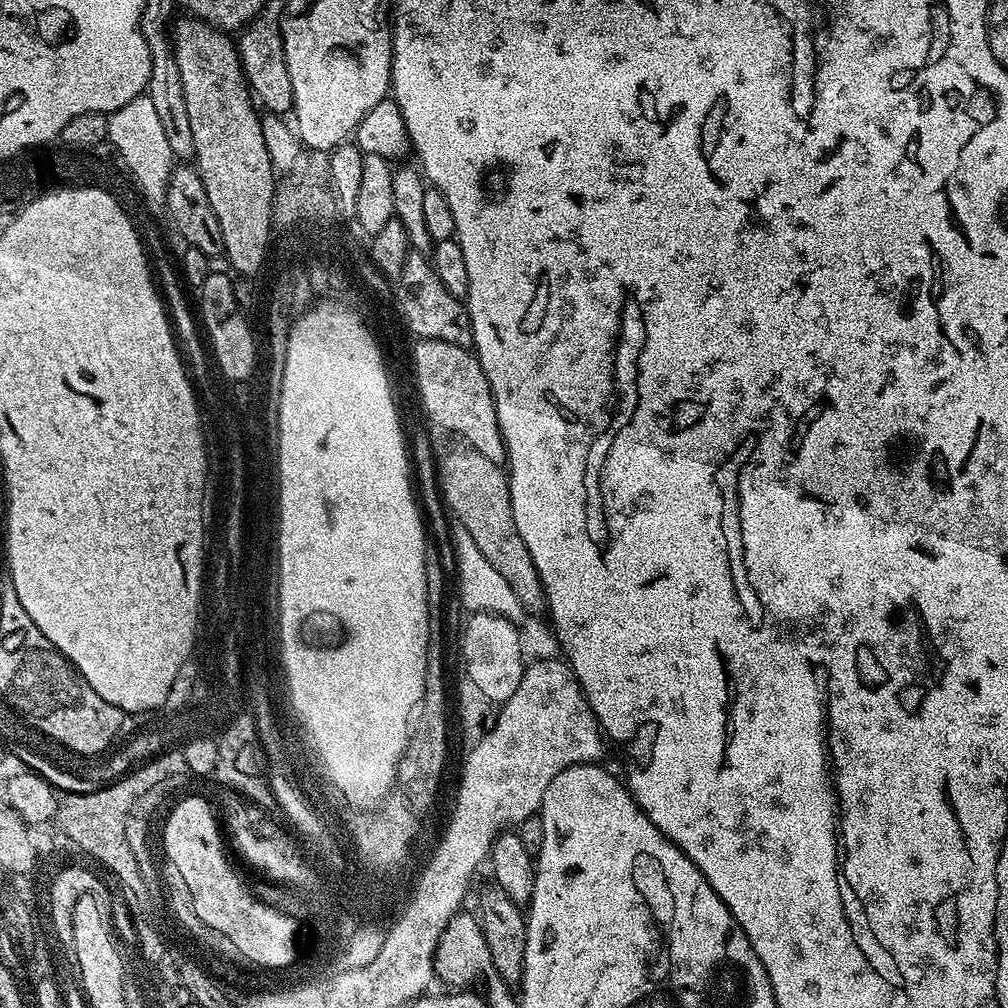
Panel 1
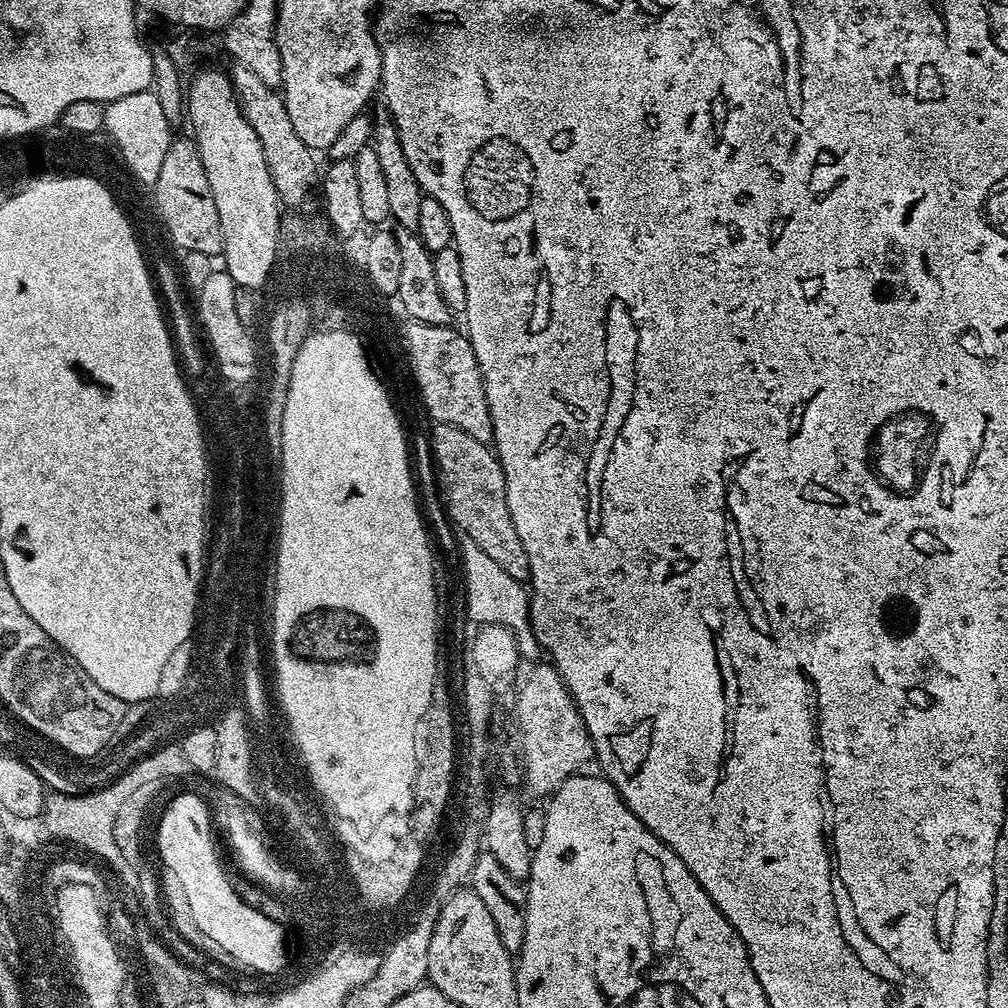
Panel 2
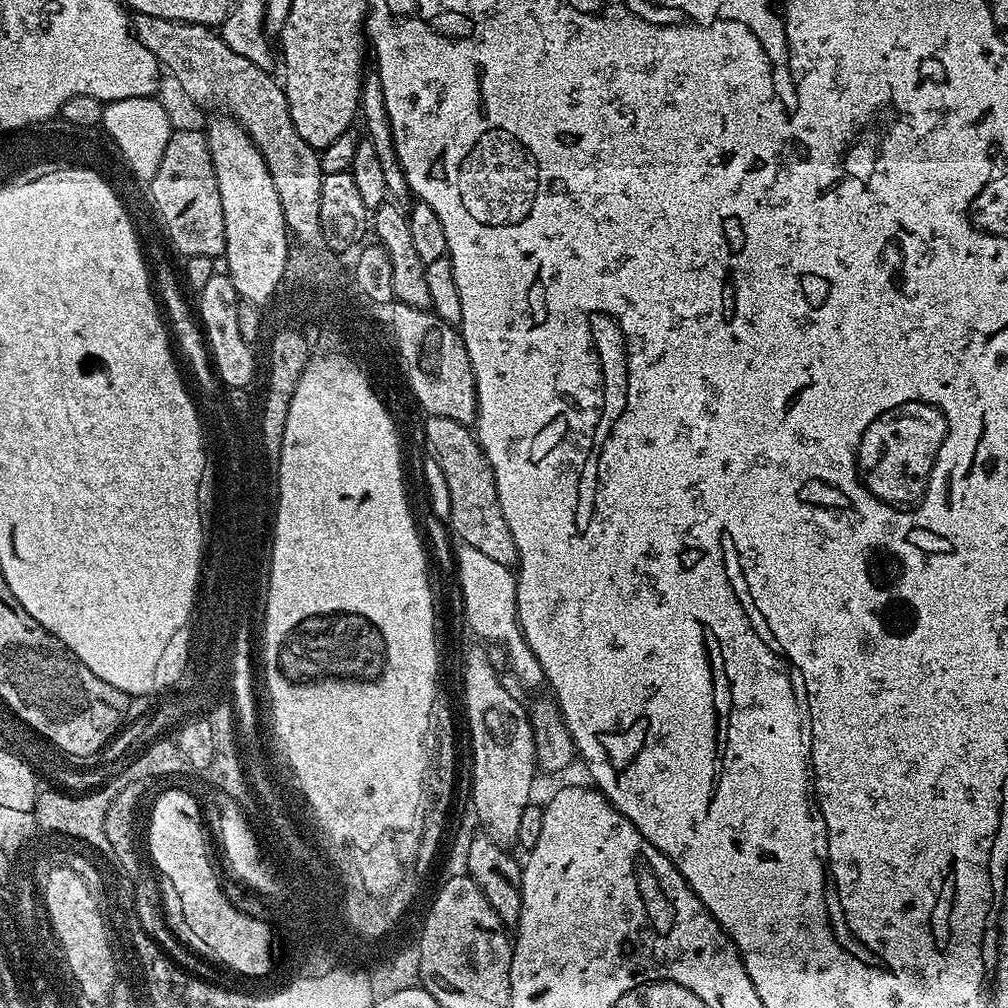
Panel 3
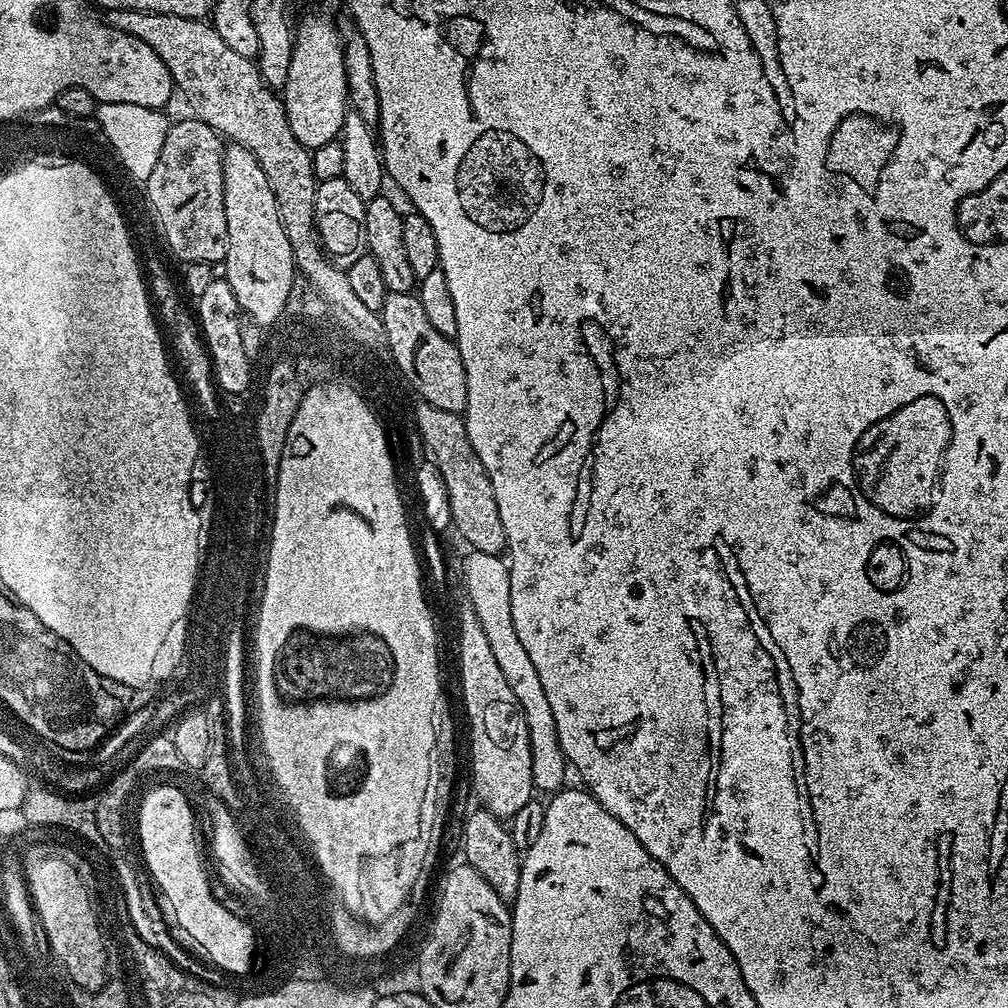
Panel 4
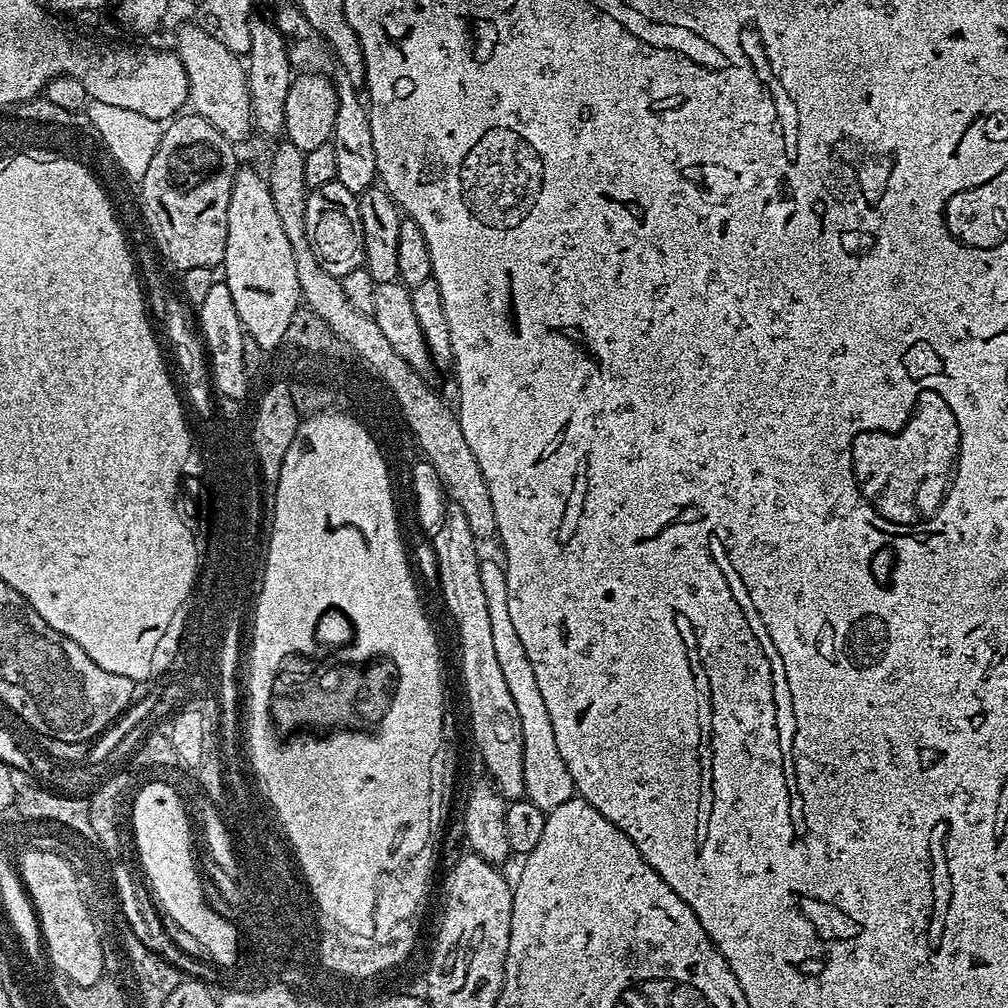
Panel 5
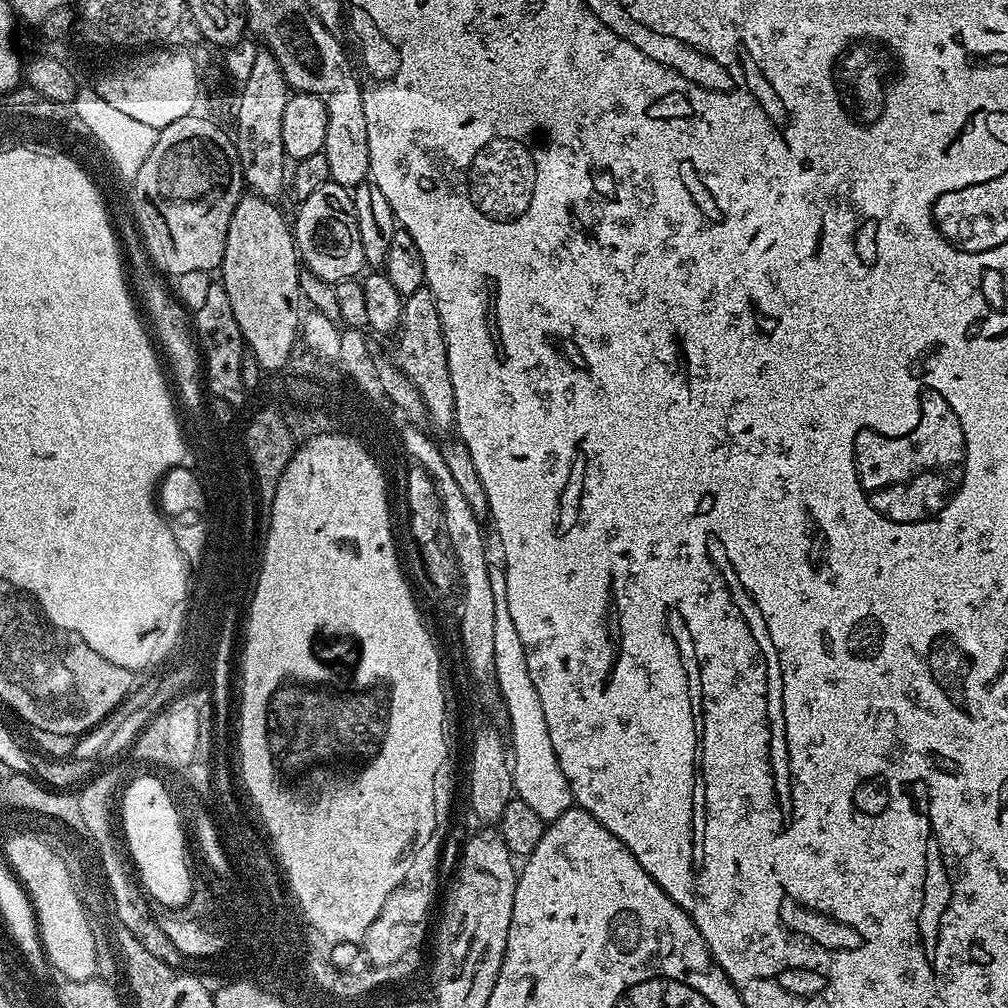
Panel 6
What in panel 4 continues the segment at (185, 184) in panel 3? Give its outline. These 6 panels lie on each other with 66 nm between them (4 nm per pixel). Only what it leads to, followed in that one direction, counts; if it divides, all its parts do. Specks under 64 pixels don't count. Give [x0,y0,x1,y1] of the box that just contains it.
[146,118,228,265]

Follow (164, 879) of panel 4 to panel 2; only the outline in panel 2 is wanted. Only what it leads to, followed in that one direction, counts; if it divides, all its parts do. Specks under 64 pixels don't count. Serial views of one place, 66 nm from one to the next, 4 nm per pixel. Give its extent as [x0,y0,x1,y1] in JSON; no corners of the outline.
[160,792,286,972]

